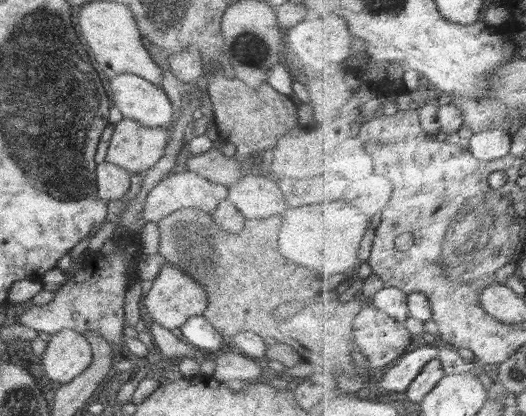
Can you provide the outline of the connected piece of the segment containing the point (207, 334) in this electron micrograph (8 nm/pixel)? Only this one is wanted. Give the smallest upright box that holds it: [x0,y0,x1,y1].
[179,315,227,349]

